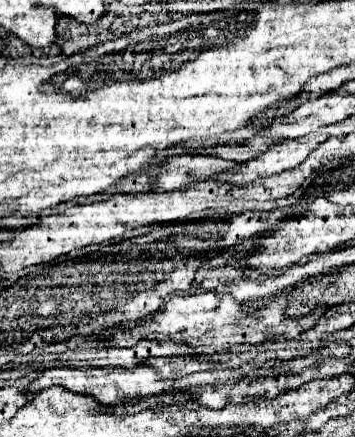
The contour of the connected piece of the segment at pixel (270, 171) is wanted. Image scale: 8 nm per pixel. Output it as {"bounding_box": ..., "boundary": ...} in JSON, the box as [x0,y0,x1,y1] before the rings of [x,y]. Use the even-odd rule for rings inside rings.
{"bounding_box":[217,128,331,186],"boundary":[[[321,128],[317,132],[311,132],[295,140],[281,140],[277,146],[269,148],[265,154],[257,156],[255,160],[249,160],[243,168],[227,170],[219,174],[217,180],[245,186],[257,178],[265,178],[265,176],[279,174],[283,170],[291,170],[299,166],[309,156],[309,152],[315,150],[321,142],[325,142],[329,136],[331,136],[331,128]]]}

